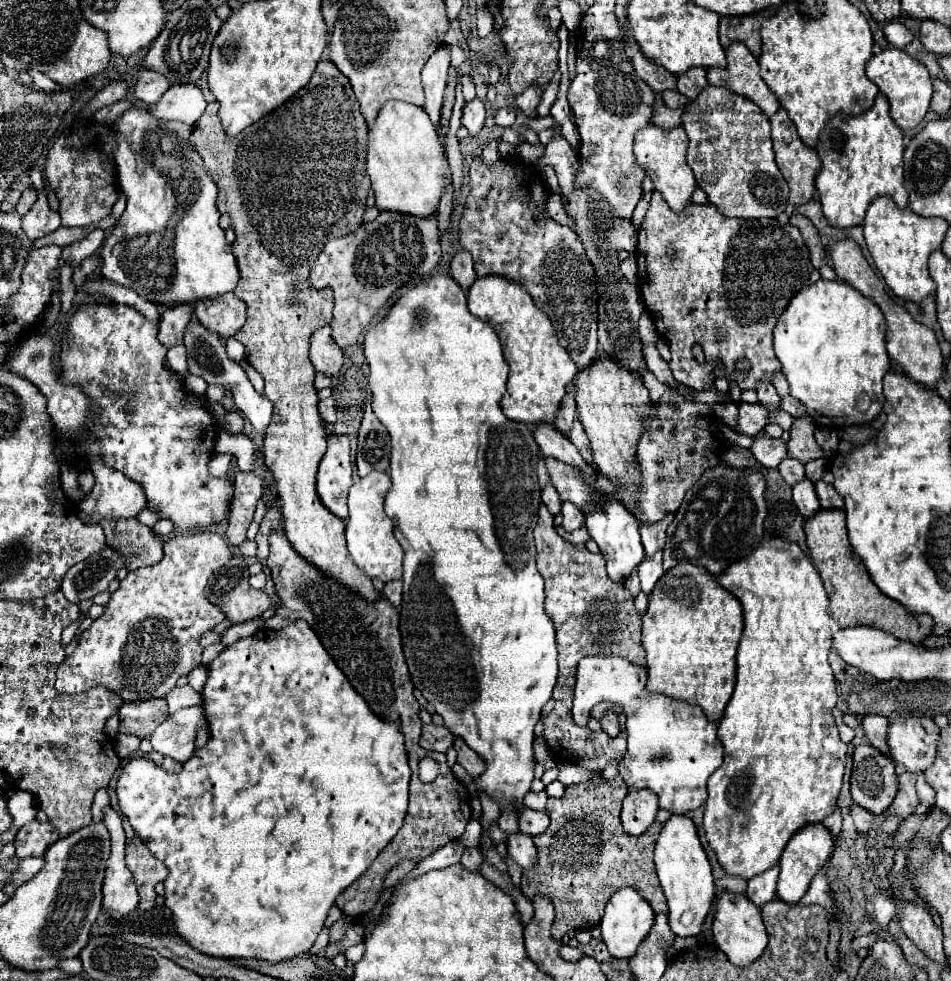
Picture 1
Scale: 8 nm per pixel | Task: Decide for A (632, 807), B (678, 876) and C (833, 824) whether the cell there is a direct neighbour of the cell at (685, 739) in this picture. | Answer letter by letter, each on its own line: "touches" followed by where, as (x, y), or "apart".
A: touches (651, 790)
B: touches (680, 813)
C: apart

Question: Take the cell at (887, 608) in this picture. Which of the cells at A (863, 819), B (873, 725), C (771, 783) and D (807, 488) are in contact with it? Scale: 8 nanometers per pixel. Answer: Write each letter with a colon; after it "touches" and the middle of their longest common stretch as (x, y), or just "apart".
A: apart
B: apart
C: touches (824, 587)
D: touches (813, 515)

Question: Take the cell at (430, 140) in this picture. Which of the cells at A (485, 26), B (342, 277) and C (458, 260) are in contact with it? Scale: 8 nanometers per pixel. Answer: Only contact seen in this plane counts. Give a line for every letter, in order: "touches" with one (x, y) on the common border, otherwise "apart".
A: apart
B: touches (409, 213)
C: apart

